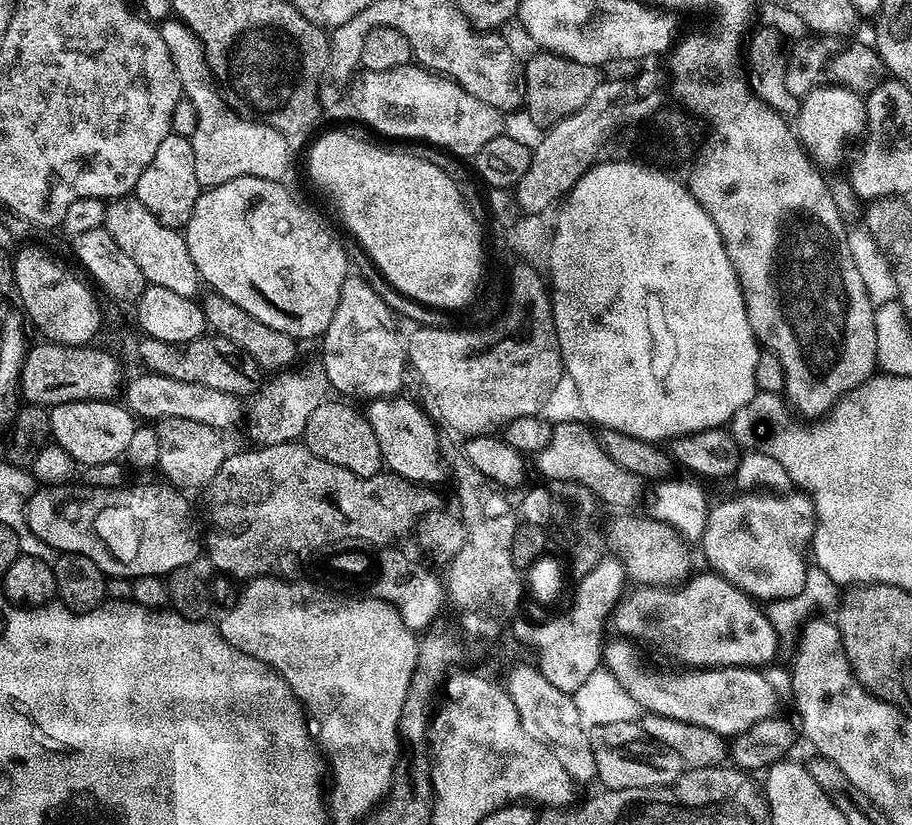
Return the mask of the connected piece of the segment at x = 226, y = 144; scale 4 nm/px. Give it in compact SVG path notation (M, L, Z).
M165 18L159 21L162 42L166 42L166 50L170 50L174 70L178 74L181 93L190 102L194 102L196 125L190 137L194 146L194 174L198 174L201 189L213 188L222 182L230 182L234 178L253 176L267 180L283 181L288 172L288 163L292 160L292 152L288 149L289 137L269 124L261 124L233 108L231 103L218 91L217 81L212 75L212 68L206 62L206 54L202 42L179 18Z

